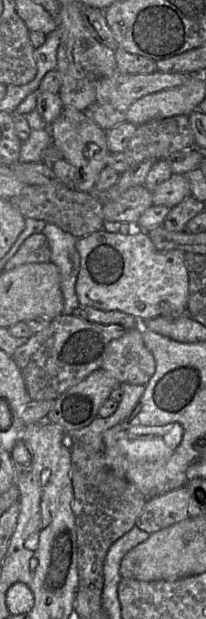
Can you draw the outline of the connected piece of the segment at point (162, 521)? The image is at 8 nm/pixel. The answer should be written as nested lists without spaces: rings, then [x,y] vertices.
[[[186,486],[149,498],[135,526],[149,534],[172,526],[189,517],[189,491]]]

